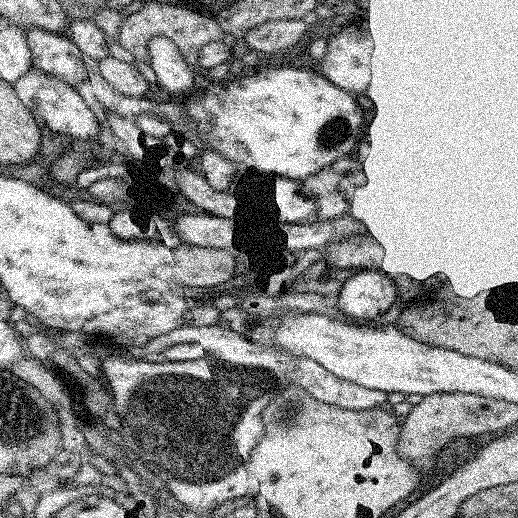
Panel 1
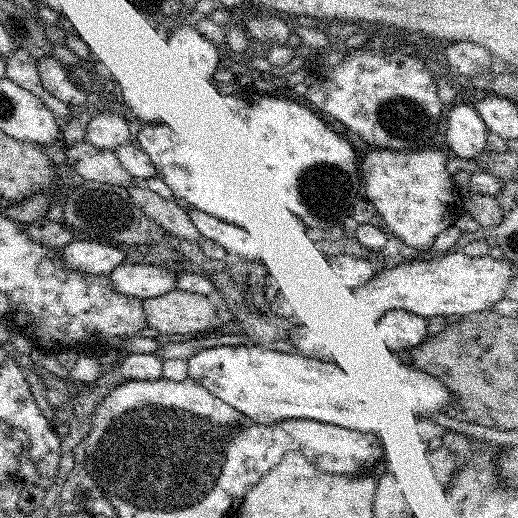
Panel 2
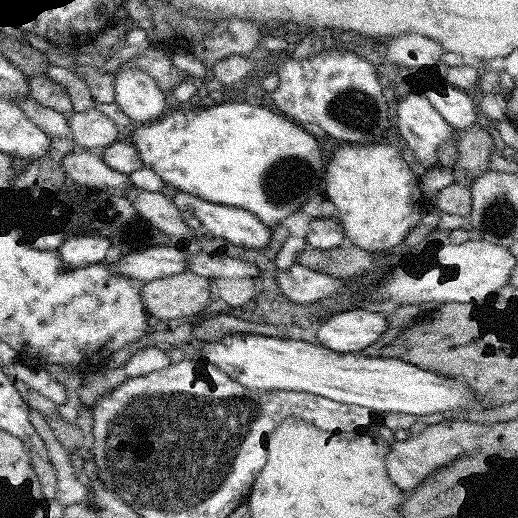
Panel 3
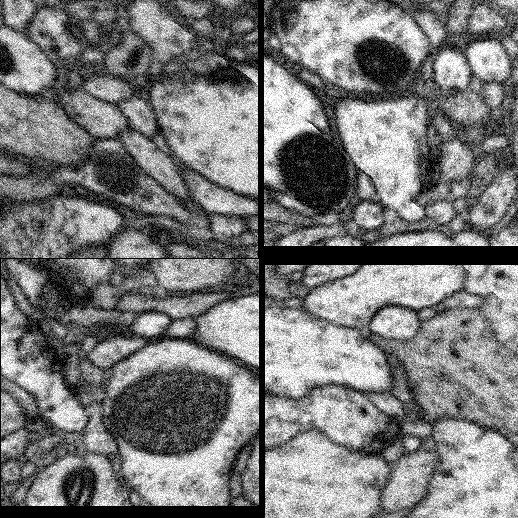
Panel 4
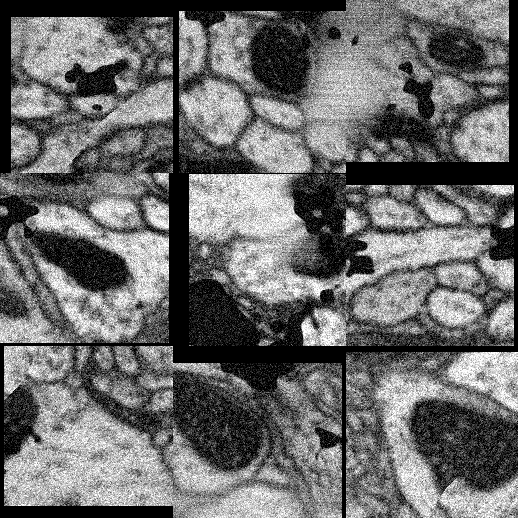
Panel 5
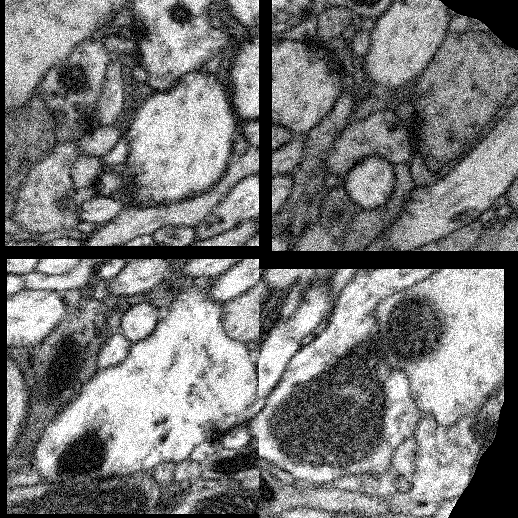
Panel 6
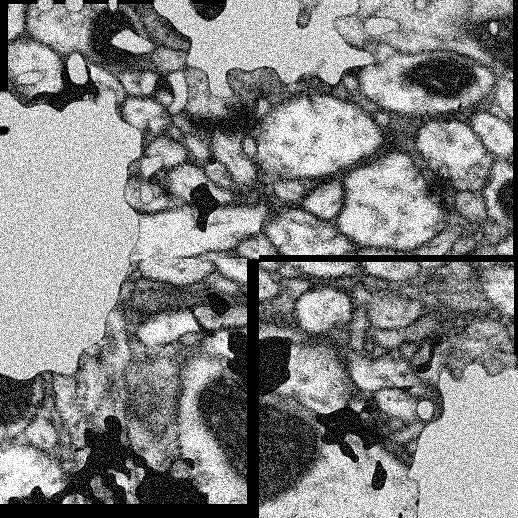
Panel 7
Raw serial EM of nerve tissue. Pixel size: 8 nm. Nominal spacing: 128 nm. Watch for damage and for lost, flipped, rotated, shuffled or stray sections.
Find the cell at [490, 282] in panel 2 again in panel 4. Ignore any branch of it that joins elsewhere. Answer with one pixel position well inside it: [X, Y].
[418, 279]

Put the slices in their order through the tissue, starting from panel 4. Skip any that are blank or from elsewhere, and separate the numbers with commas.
4, 2, 3, 1, 6, 7, 5

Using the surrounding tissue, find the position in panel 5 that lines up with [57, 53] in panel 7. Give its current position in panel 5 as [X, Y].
[228, 80]

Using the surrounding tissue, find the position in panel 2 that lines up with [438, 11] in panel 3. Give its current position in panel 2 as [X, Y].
[507, 28]

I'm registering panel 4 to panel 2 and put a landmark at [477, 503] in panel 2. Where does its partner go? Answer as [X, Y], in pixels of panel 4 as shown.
[482, 500]

